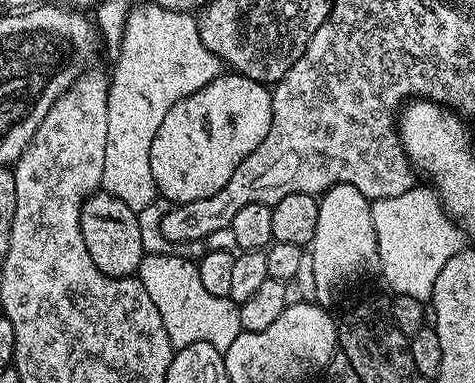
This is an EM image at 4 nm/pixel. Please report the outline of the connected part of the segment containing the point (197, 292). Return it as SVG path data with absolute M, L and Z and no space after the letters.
M148 253L141 260L137 277L145 292L149 292L153 304L157 304L157 312L161 312L161 324L165 324L172 347L204 342L213 344L213 348L222 352L229 348L229 344L233 344L233 340L237 340L243 330L238 305L230 298L213 296L205 288L201 284L199 267L194 261L178 258L175 254Z

